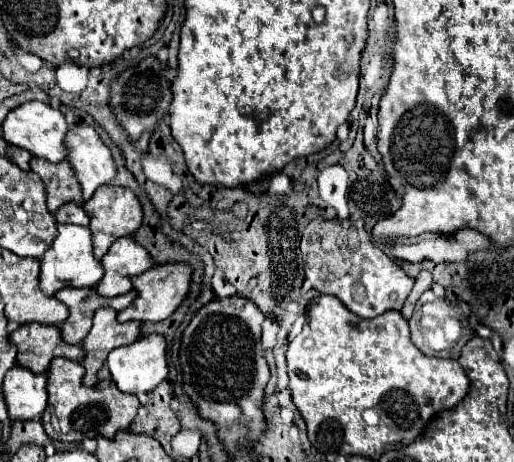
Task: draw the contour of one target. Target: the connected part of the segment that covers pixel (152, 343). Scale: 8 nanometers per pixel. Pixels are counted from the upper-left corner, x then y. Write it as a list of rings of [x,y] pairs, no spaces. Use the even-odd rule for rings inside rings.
[[[149,334],[141,336],[137,342],[129,346],[115,348],[109,358],[107,358],[107,368],[113,374],[113,382],[117,384],[119,390],[129,392],[129,394],[141,394],[141,392],[151,392],[157,384],[161,384],[167,374],[169,374],[169,364],[167,364],[167,340],[161,334]]]

